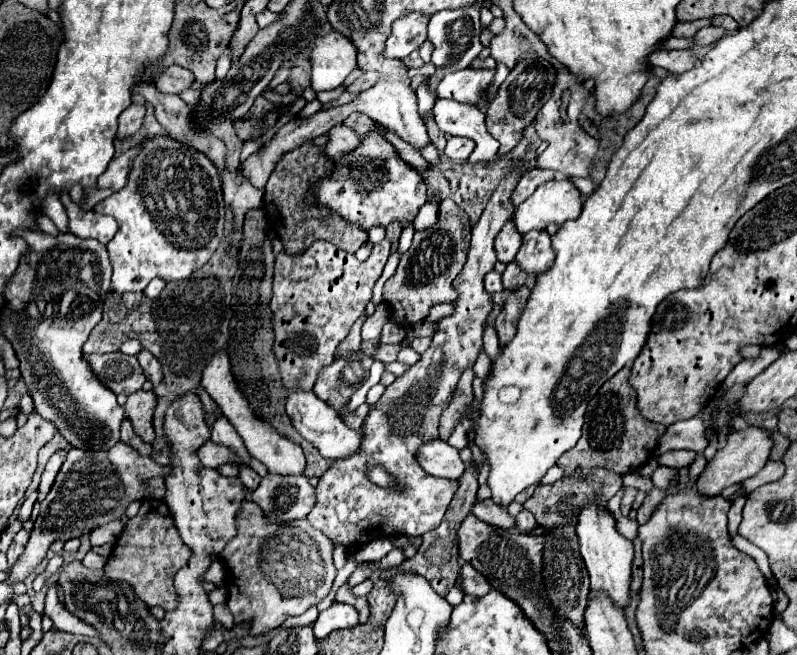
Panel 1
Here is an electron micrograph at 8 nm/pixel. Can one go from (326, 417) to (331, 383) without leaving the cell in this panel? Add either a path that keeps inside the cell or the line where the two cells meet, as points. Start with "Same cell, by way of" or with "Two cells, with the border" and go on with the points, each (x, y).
Two cells, with the border (313, 391), (320, 400), (324, 400), (328, 406), (336, 409), (336, 412), (339, 413), (342, 420), (348, 425), (348, 428), (359, 431)

